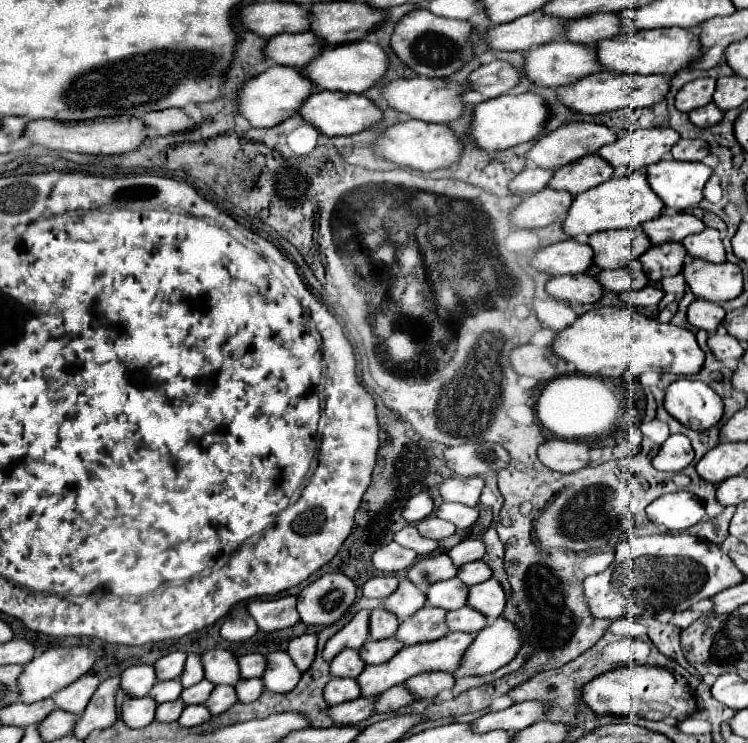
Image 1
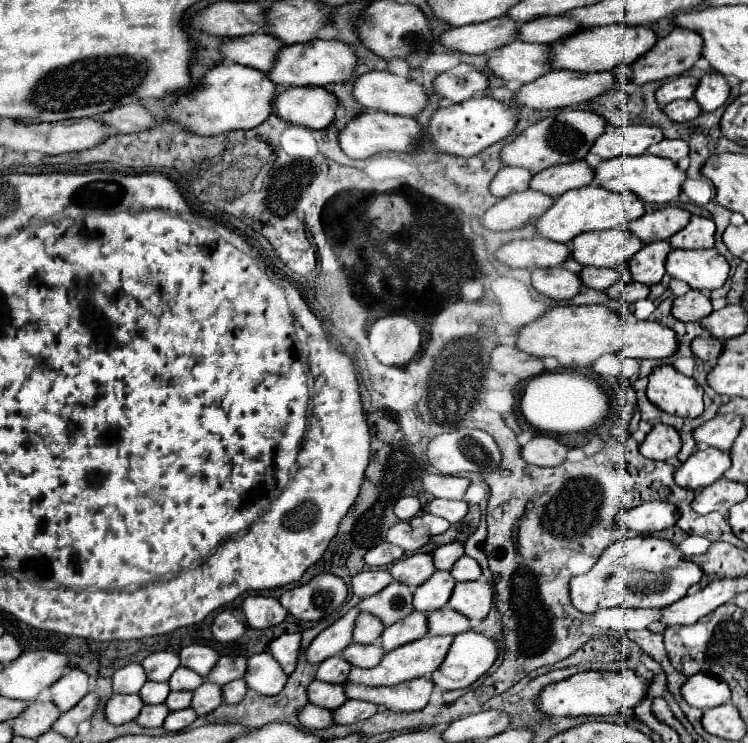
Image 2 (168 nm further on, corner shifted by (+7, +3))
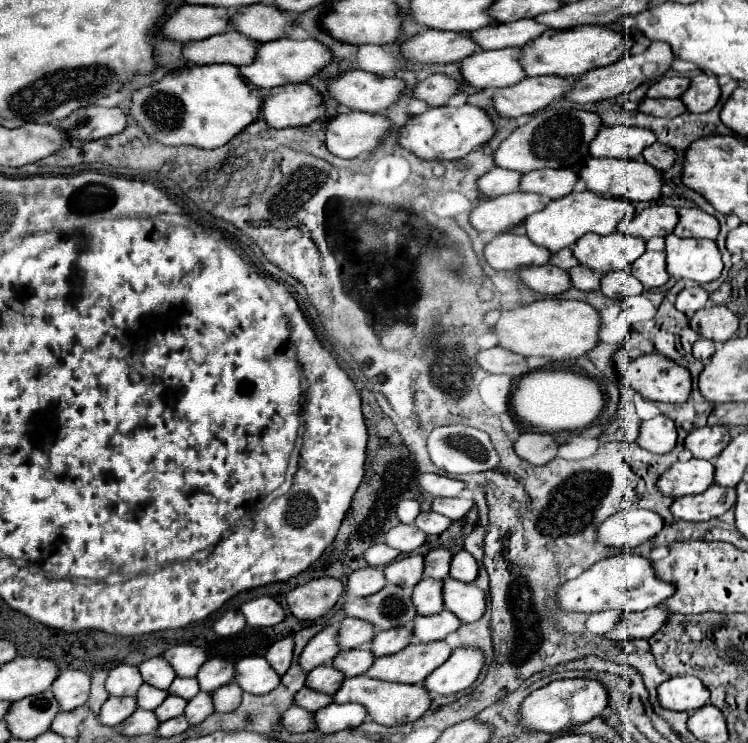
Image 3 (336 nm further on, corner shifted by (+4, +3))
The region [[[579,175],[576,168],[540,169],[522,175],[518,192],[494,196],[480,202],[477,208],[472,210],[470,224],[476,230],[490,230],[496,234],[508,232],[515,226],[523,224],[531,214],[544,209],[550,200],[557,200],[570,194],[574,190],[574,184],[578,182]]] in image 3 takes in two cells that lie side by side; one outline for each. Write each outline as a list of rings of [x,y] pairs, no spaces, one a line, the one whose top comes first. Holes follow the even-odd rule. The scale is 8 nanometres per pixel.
[[[576,168],[540,169],[522,175],[519,191],[557,200],[570,194],[579,175]]]
[[[522,191],[486,198],[469,214],[470,224],[476,230],[490,230],[496,234],[523,224],[528,216],[544,209],[550,201],[540,194]]]

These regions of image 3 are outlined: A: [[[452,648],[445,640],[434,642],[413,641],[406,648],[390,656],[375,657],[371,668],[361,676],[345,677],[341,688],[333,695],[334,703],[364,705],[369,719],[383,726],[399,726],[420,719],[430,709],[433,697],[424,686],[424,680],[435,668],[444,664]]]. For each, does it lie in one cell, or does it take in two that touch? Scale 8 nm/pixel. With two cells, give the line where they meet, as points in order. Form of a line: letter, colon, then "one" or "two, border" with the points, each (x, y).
A: two, border (365, 672), (369, 677), (386, 681), (404, 684), (422, 683)

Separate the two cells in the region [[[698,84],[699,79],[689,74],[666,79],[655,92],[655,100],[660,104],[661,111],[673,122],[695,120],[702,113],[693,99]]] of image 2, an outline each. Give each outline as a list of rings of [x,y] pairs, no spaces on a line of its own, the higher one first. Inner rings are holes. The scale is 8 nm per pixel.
[[[689,74],[666,79],[666,81],[662,83],[662,86],[655,92],[655,100],[657,104],[662,106],[669,104],[672,100],[693,99],[698,84],[699,79]]]
[[[694,99],[672,100],[669,104],[661,106],[661,111],[673,122],[685,123],[695,120],[702,113],[699,105],[694,103]]]

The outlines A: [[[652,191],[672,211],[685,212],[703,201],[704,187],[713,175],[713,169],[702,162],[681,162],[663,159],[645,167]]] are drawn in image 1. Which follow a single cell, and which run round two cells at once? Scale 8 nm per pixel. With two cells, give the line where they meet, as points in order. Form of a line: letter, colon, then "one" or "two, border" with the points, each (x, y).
A: one

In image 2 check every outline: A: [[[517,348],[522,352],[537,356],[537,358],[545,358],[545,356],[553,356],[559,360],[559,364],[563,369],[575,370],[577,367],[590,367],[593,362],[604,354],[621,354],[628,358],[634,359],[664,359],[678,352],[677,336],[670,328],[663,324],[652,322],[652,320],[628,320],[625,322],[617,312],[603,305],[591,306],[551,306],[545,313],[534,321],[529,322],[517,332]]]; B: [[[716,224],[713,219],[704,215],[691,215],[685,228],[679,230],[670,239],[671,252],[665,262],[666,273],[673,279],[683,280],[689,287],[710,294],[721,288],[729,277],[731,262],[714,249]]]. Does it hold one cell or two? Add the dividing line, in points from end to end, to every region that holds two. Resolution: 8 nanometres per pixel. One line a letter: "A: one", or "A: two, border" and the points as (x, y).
A: one
B: two, border (713, 248), (674, 247), (672, 249)

